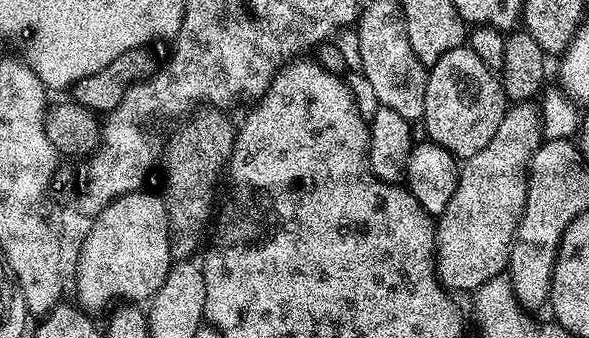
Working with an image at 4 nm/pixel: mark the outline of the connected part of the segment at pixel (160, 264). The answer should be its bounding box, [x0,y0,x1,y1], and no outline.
[76,189,175,312]

